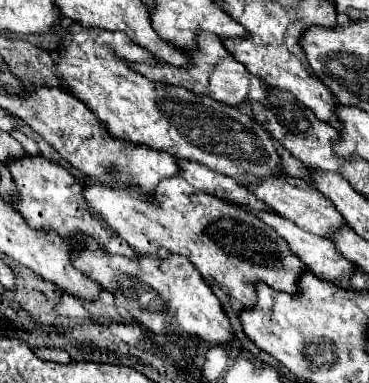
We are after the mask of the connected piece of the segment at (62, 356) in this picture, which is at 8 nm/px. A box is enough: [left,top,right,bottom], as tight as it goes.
[36,347,72,365]

